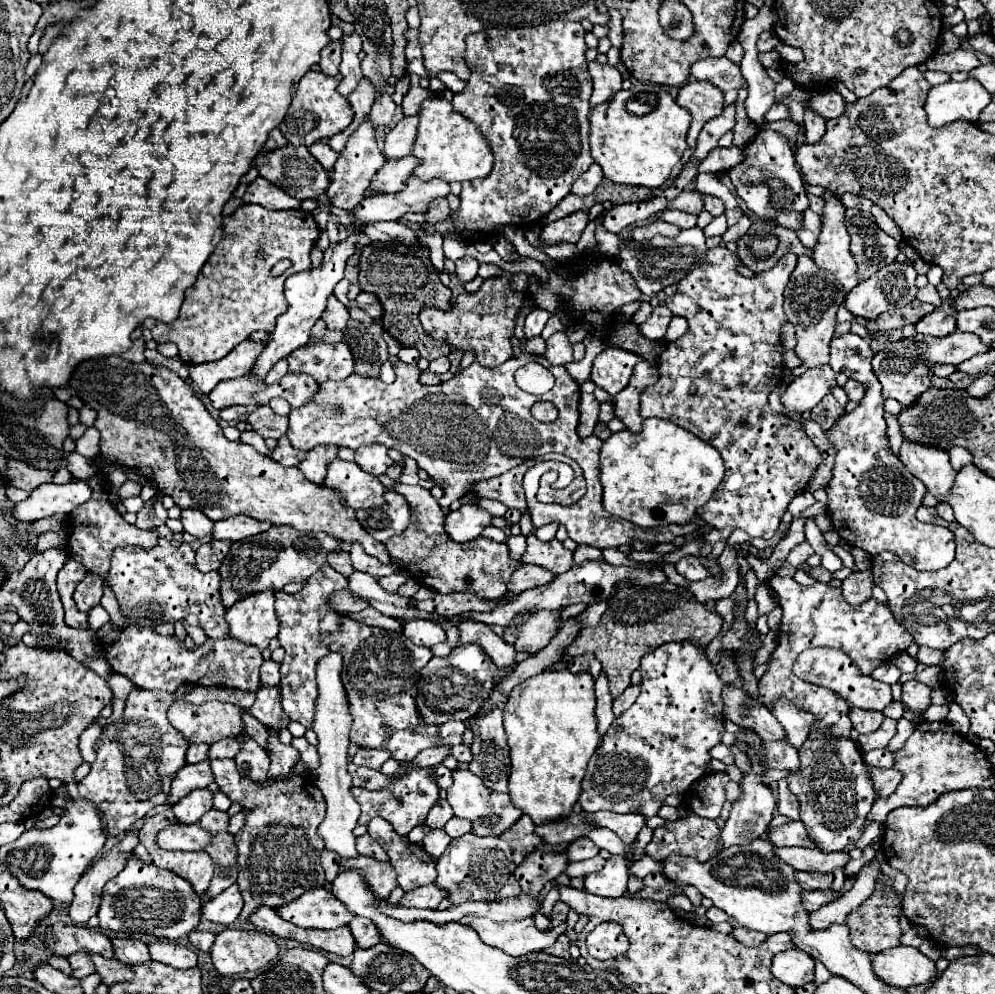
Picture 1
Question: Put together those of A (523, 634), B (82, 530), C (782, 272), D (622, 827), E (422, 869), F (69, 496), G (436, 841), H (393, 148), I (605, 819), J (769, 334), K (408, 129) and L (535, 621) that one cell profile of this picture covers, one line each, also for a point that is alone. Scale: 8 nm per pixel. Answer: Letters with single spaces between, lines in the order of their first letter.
A L
B
C J
D I
E
F
G
H K

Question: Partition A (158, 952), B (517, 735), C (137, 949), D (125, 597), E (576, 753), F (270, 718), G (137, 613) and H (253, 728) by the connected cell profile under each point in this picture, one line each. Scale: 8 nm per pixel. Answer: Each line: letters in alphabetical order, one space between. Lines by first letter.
A
B E
C
D G
F
H

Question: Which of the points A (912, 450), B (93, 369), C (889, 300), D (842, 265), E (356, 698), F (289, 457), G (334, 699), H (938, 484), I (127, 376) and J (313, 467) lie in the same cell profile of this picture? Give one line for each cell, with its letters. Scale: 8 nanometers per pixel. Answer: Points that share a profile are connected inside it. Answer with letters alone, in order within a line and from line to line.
A H
B I
C
D
E
F
G
J

